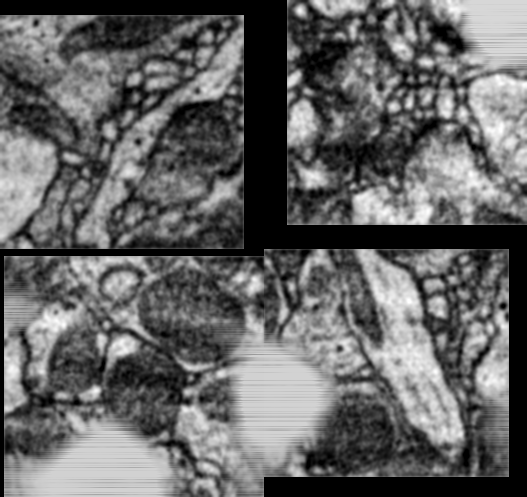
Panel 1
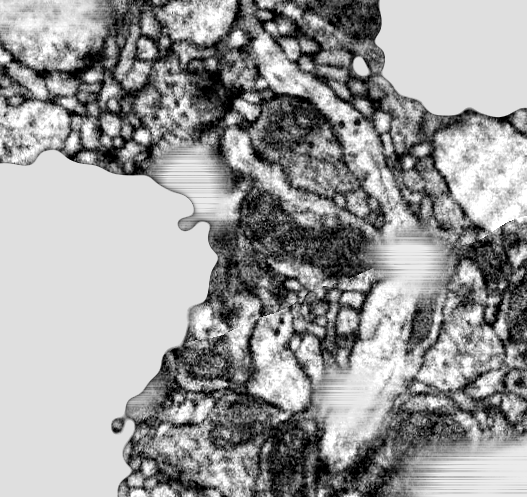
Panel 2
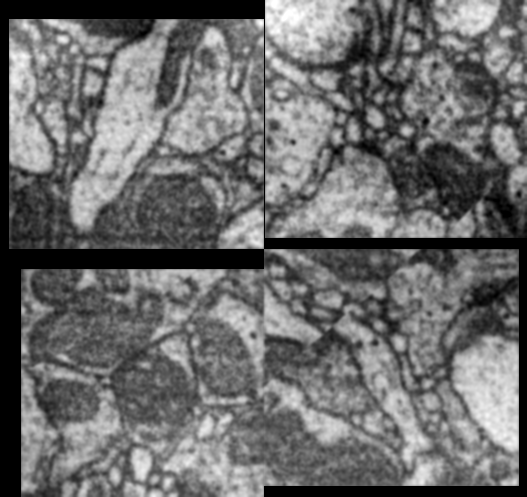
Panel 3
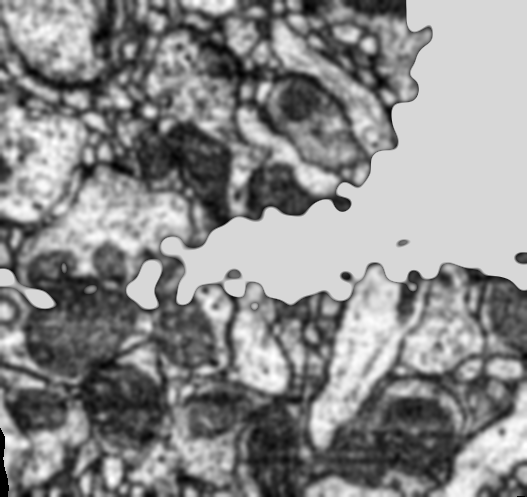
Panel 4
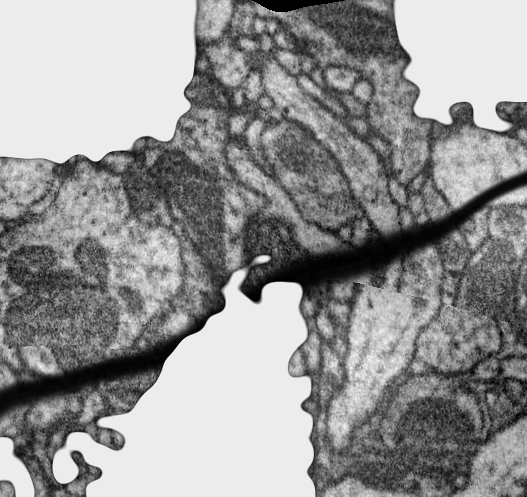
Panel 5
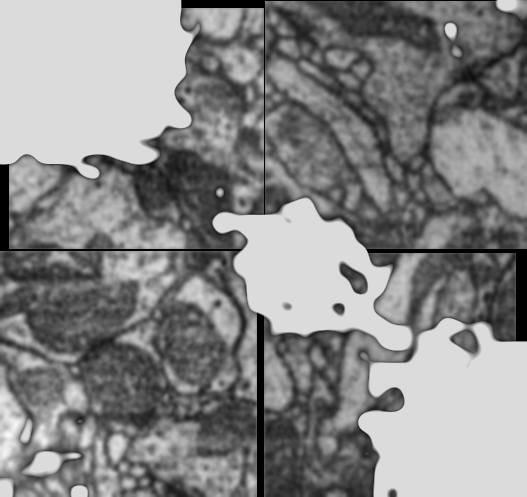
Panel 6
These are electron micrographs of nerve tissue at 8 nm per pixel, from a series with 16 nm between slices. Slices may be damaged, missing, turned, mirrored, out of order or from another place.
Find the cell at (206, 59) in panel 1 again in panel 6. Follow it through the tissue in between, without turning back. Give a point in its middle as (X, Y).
(290, 47)

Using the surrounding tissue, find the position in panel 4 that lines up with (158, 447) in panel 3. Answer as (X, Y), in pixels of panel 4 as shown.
(128, 456)

